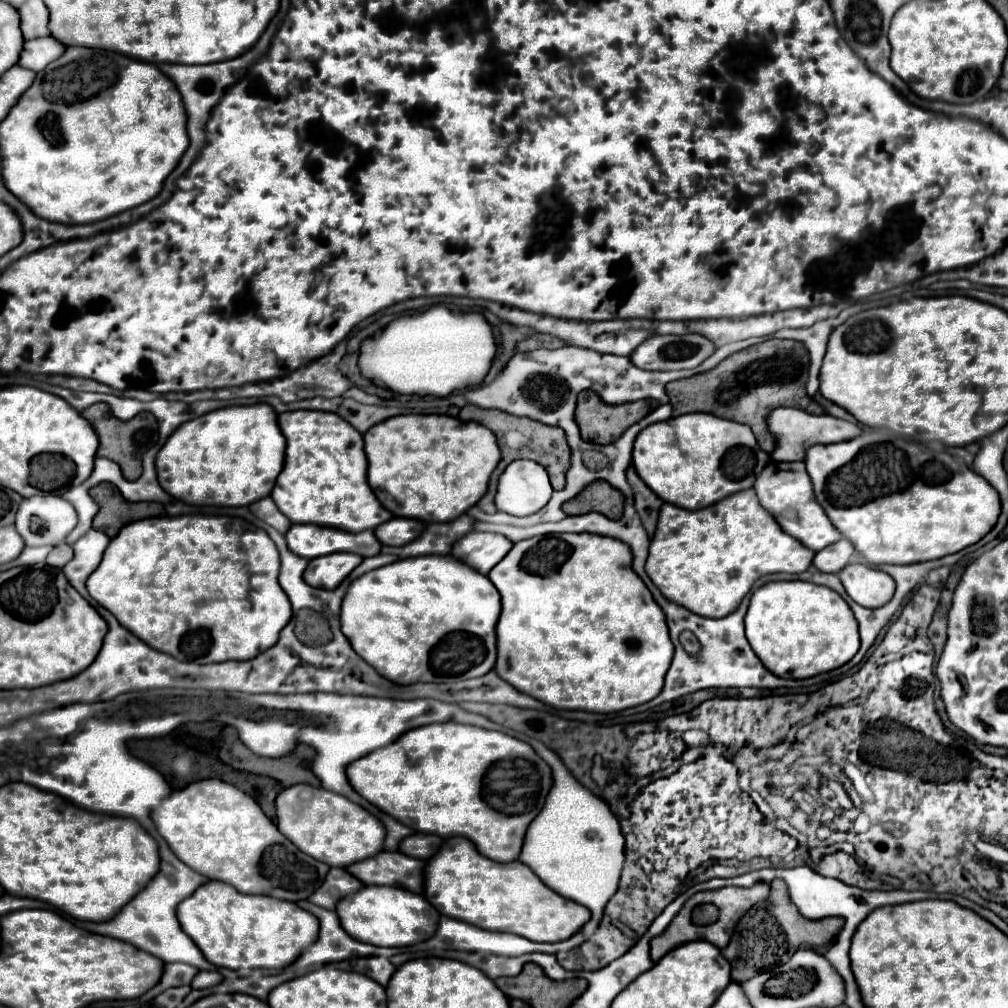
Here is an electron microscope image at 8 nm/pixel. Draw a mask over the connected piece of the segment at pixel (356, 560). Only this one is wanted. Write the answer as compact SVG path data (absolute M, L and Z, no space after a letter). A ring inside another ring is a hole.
M331 553L325 557L311 559L305 569L305 581L311 587L333 589L337 587L363 559L355 553Z

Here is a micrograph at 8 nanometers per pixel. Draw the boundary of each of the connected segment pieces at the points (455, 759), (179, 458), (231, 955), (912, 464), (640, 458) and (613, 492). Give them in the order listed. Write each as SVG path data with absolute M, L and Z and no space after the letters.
M433 723L411 729L395 743L353 761L347 767L347 777L361 797L413 831L437 833L443 839L455 835L467 837L481 855L499 863L515 861L521 855L527 827L543 809L553 783L549 765L525 741L459 723Z
M267 403L235 405L183 423L163 445L155 467L159 485L189 505L243 507L269 497L285 461L285 437Z
M209 881L177 911L183 931L215 967L227 969L285 969L317 941L317 917L289 901L265 895L243 895L227 883Z
M865 431L863 435L851 439L851 441L843 441L843 443L831 443L831 445L811 445L805 453L805 465L807 465L807 473L811 477L817 501L823 505L827 517L831 519L831 523L841 531L841 535L845 535L853 547L865 557L865 561L869 565L881 565L881 563L921 563L921 561L931 561L931 559L941 559L945 555L957 553L973 543L977 543L979 539L983 539L997 523L997 517L1001 513L1001 501L997 497L997 491L977 473L973 473L969 467L959 465L959 461L955 461L951 455L941 453L941 451L931 451L927 447L923 447L921 443L915 441L905 441L901 437L893 437L891 433L883 433L883 431Z
M687 413L687 415L671 417L661 423L653 423L637 435L635 445L633 445L633 467L639 473L639 477L665 503L673 503L685 509L709 507L727 495L733 495L743 489L751 489L753 481L757 479L761 469L765 469L769 461L771 461L771 455L767 455L759 447L751 427L741 425L737 421L719 419L711 413Z
M593 481L577 497L563 503L565 515L583 515L589 511L603 513L605 517L623 515L623 495L617 489L611 489L607 481Z

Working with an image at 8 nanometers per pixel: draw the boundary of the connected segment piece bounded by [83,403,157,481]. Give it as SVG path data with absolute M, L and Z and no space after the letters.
M95 403L95 405L87 407L83 411L83 417L93 425L93 429L99 435L101 445L99 445L97 455L115 461L121 467L125 479L129 479L129 481L139 479L139 475L141 475L141 455L147 451L147 445L151 445L151 441L155 439L157 419L151 413L139 413L137 417L133 417L129 421L119 421L117 417L111 415L107 403Z

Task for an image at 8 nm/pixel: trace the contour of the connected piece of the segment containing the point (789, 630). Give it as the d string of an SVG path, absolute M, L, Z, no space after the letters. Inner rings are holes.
M773 581L773 583L759 587L751 595L751 603L745 615L745 631L761 663L771 673L775 673L777 677L785 677L785 679L807 679L819 673L833 671L845 665L859 649L857 621L847 601L833 589L807 583L807 581Z

